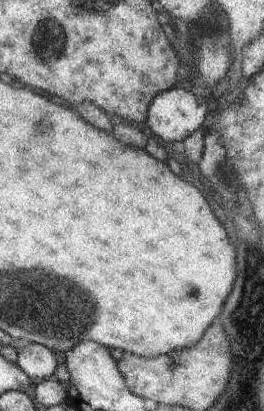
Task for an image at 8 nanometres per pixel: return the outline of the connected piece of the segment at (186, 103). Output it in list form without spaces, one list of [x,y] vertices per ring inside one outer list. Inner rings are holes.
[[[177,86],[153,98],[147,112],[147,125],[159,139],[181,143],[205,123],[208,102],[191,90]]]

